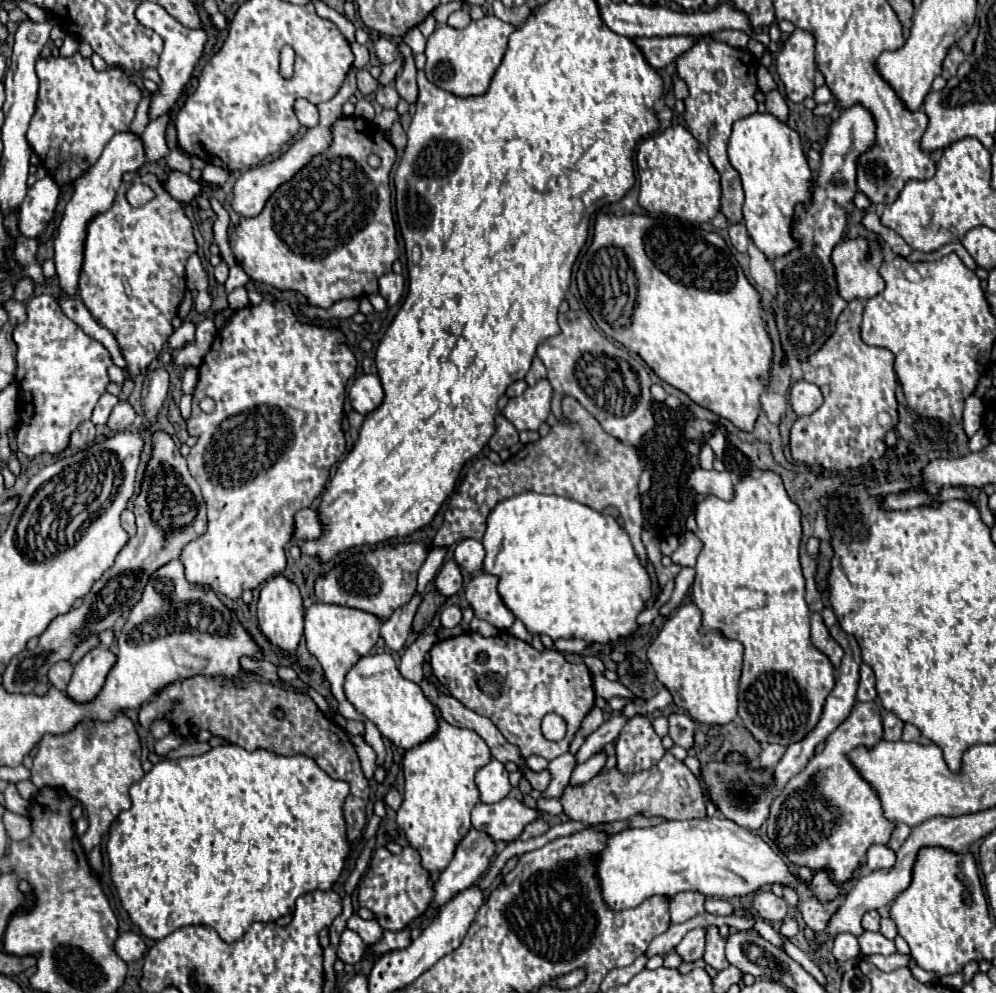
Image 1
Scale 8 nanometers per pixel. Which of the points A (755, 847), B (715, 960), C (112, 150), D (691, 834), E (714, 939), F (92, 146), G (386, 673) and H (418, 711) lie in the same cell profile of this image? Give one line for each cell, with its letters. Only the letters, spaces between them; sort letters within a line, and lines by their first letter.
A D
B E
C
F
G H

